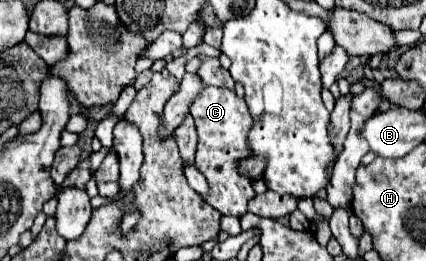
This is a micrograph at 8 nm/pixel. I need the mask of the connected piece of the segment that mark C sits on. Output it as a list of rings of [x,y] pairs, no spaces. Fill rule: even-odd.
[[[205,87],[193,101],[191,115],[199,133],[195,165],[209,183],[209,193],[203,195],[203,201],[223,215],[243,217],[247,213],[247,203],[255,197],[253,181],[239,173],[239,161],[253,155],[251,147],[247,145],[247,135],[253,127],[253,117],[247,109],[247,103],[239,99],[231,89]]]

